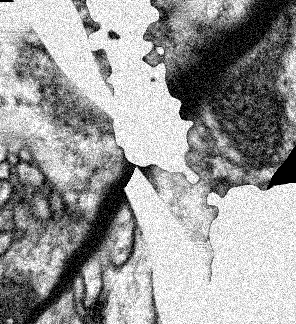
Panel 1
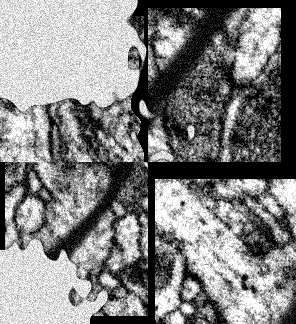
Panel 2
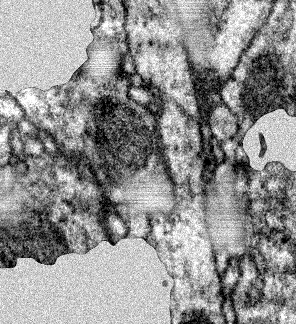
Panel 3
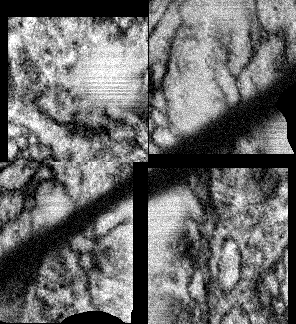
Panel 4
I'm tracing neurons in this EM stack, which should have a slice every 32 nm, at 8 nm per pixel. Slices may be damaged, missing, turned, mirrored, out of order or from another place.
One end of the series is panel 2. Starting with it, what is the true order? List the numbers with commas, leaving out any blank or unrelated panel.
2, 1, 3, 4

